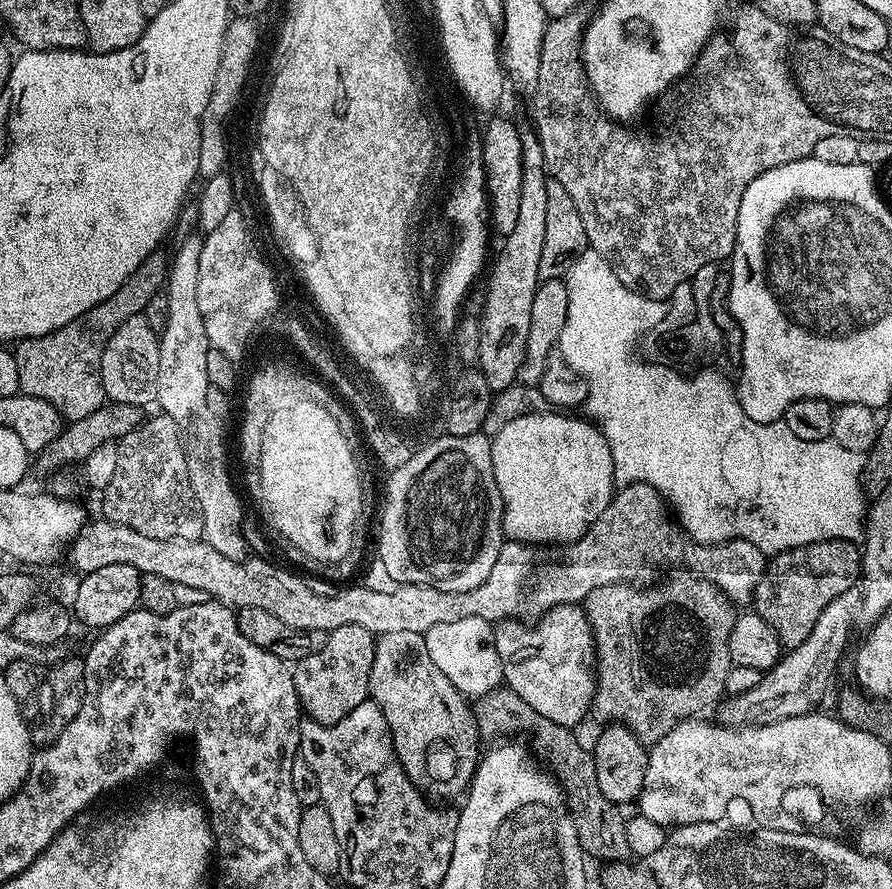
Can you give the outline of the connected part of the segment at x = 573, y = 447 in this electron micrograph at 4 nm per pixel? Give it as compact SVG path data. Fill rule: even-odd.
M556 410L530 413L506 423L491 437L494 478L504 499L507 539L521 540L524 544L566 544L578 539L606 510L614 495L610 446L600 429L584 420Z

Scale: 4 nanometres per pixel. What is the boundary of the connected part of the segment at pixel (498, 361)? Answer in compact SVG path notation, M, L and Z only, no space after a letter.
M521 131L520 138L522 140L522 195L520 197L518 218L514 225L514 230L510 230L508 236L503 237L504 245L500 248L500 253L496 256L496 261L492 264L492 273L488 276L488 293L484 296L484 313L478 318L480 327L480 345L478 346L478 369L485 376L486 382L489 384L493 393L499 393L506 390L512 384L517 383L520 367L524 365L526 358L526 338L530 336L530 306L534 306L534 294L541 281L538 274L538 262L542 259L542 245L546 242L546 182L550 179L548 175L548 167L544 165L544 155L542 154L542 146L537 138L535 131Z

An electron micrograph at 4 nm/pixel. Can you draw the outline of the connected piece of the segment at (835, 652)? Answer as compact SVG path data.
M853 586L850 590L838 594L838 598L834 598L834 602L830 602L824 607L822 614L818 614L818 622L814 622L810 638L806 638L802 646L785 651L780 661L761 675L753 689L735 693L728 698L732 700L725 699L719 705L719 719L728 726L755 726L773 724L813 711L819 705L816 703L823 698L824 691L836 672L836 666L844 656L844 647L848 644L852 623L857 623L859 615L860 590Z

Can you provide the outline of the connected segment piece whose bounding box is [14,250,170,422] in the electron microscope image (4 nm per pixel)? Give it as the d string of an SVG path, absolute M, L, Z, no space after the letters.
M164 250L151 252L146 262L142 262L142 266L138 266L138 270L134 270L134 274L130 274L130 278L126 278L106 302L98 302L98 306L86 310L86 314L66 322L66 326L50 334L19 341L14 351L20 392L50 402L70 422L103 408L106 397L102 386L102 354L106 342L114 338L114 330L118 330L126 318L143 313L150 298L165 287L169 269L169 253L167 255Z

